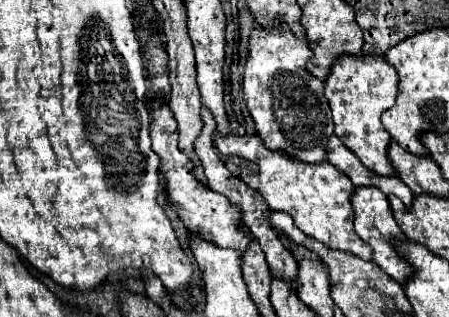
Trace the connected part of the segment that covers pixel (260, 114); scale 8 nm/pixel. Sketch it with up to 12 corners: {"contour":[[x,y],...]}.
{"contour":[[287,26],[255,28],[243,92],[273,152],[329,162],[411,208],[333,136],[313,56]]}

